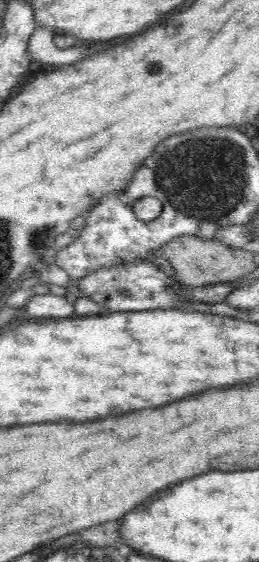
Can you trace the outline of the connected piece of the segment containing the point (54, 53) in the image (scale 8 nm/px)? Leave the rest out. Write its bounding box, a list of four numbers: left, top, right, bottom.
[28,28,92,66]

